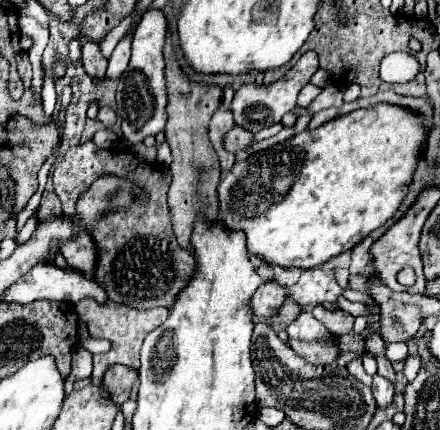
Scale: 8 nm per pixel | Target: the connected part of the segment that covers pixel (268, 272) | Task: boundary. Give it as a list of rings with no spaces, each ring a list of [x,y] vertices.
[[[253,256],[251,262],[253,262],[253,266],[257,268],[257,274],[259,274],[263,280],[267,280],[267,276],[271,276],[271,280],[273,280],[273,266],[271,266],[271,264],[267,264],[265,260],[259,260],[257,256]]]

